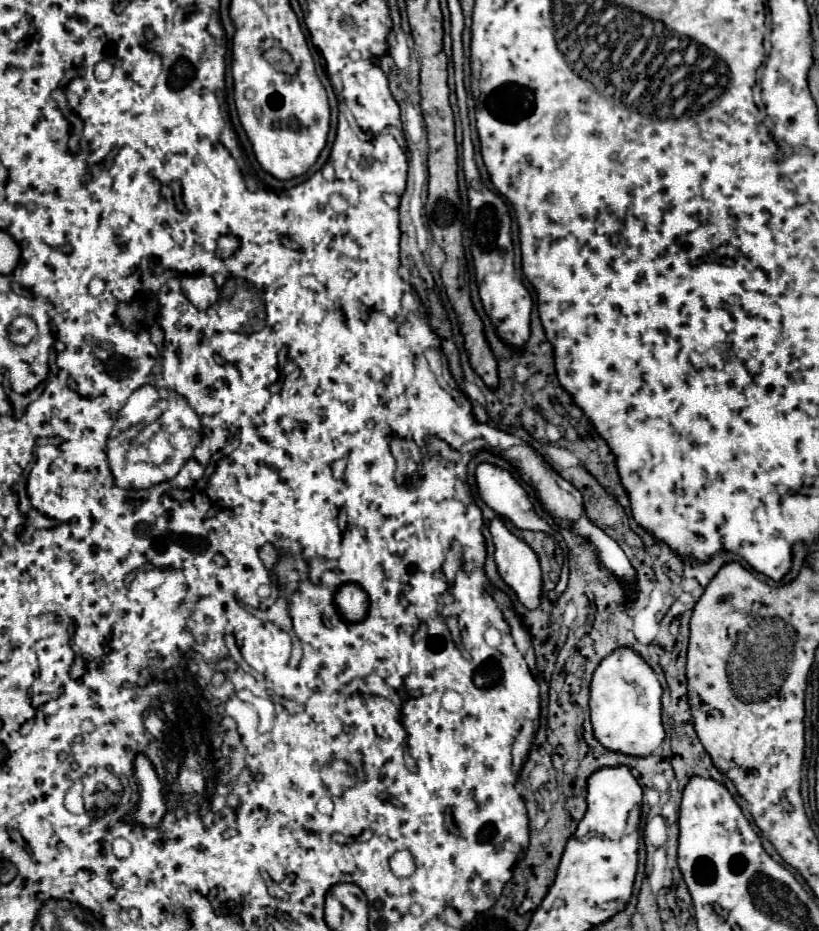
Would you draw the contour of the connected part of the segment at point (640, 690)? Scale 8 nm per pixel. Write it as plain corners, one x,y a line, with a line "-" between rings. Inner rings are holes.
627,647
615,649
593,673
591,681
591,723
593,737
609,751
647,757
665,739
661,723
661,685
653,669
643,661
643,657

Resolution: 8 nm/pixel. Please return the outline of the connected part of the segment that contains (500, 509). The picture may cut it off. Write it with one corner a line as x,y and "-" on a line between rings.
481,463
475,471
475,479
479,497
487,507
501,515
501,519
509,519
517,529
551,533
551,527
541,517
537,517
525,489
513,479
509,471

